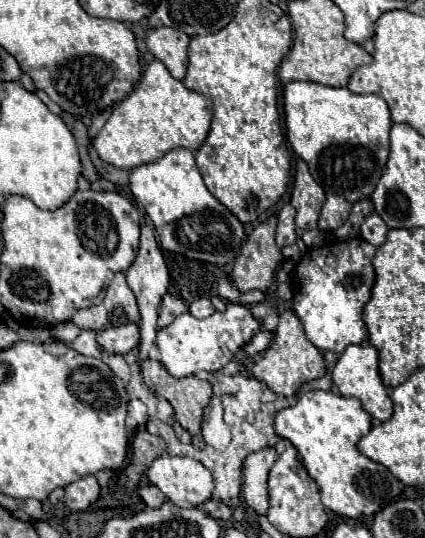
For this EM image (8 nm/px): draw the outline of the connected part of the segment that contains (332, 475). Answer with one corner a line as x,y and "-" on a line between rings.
323,390
307,392
295,406
277,412
275,430
301,454
303,466
321,488
325,508
347,518
359,518
371,516
399,498
399,480
383,464
369,460
357,450
359,438
371,430
371,416
357,398

